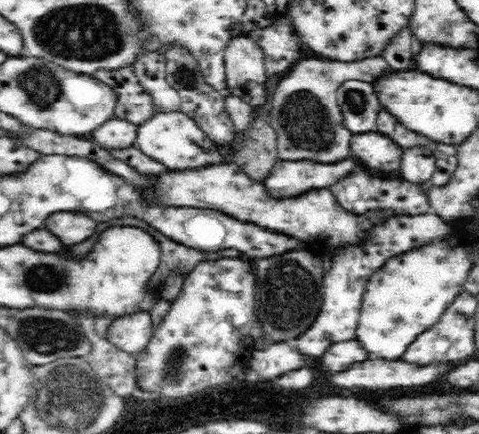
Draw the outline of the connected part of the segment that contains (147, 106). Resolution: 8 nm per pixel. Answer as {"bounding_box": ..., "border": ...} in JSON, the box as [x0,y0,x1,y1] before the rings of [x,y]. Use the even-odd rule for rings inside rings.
{"bounding_box":[94,67,156,124],"border":[[[133,67],[118,70],[101,69],[96,71],[94,76],[110,84],[120,96],[120,104],[116,108],[118,118],[142,124],[156,112],[154,97],[142,87]]]}

